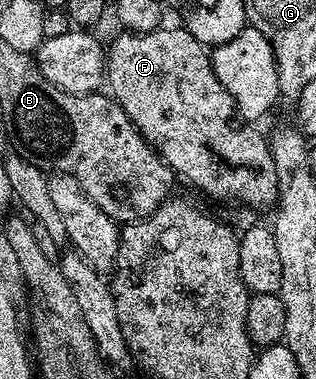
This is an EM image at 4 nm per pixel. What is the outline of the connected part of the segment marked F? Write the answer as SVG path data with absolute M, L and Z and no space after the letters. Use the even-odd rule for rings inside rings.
M184 28L165 29L146 34L121 32L113 43L108 43L105 60L108 93L121 105L123 112L135 120L137 129L173 169L174 175L181 177L182 174L191 185L213 198L230 198L237 202L233 204L254 206L265 212L277 201L277 169L269 151L269 138L263 136L258 142L208 142L205 139L209 130L213 130L217 138L225 138L232 132L233 122L225 115L231 110L229 93L213 70L213 60L205 43Z

